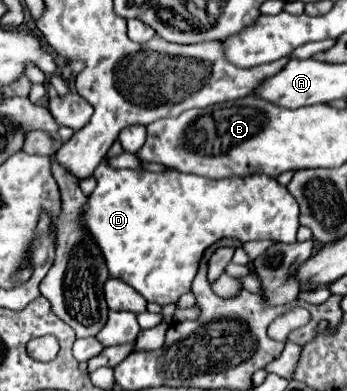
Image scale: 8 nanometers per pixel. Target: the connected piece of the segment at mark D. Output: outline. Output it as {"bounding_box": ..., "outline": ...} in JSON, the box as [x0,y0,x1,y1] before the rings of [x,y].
{"bounding_box":[82,163,298,305],"outline":[[[100,163],[96,169],[96,189],[82,207],[82,225],[92,235],[102,251],[108,265],[110,277],[118,277],[132,285],[146,301],[158,305],[176,303],[184,293],[190,291],[192,279],[198,271],[204,251],[224,237],[240,239],[242,243],[254,239],[270,239],[292,243],[296,241],[298,223],[298,201],[290,191],[276,181],[276,177],[264,173],[250,173],[246,177],[208,179],[194,173],[182,173],[178,169],[166,169],[160,173],[134,171],[134,169],[112,169]]]}

